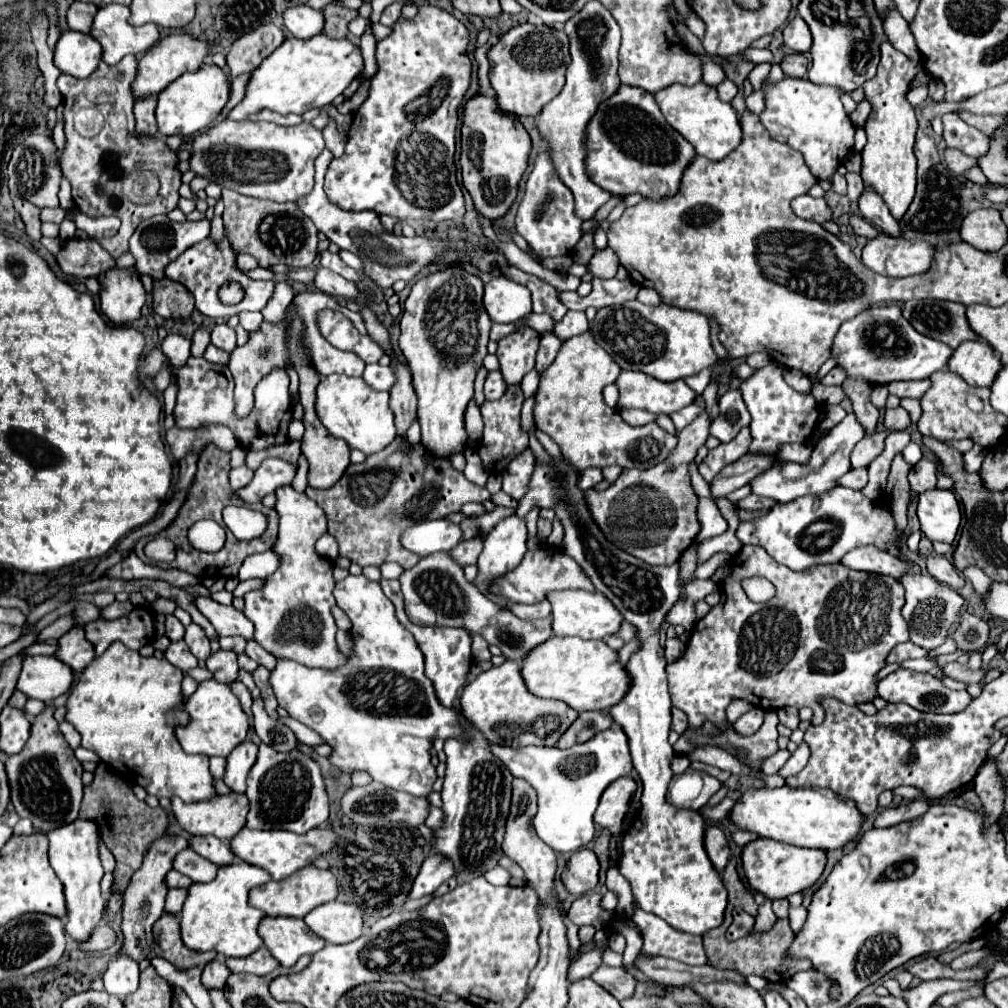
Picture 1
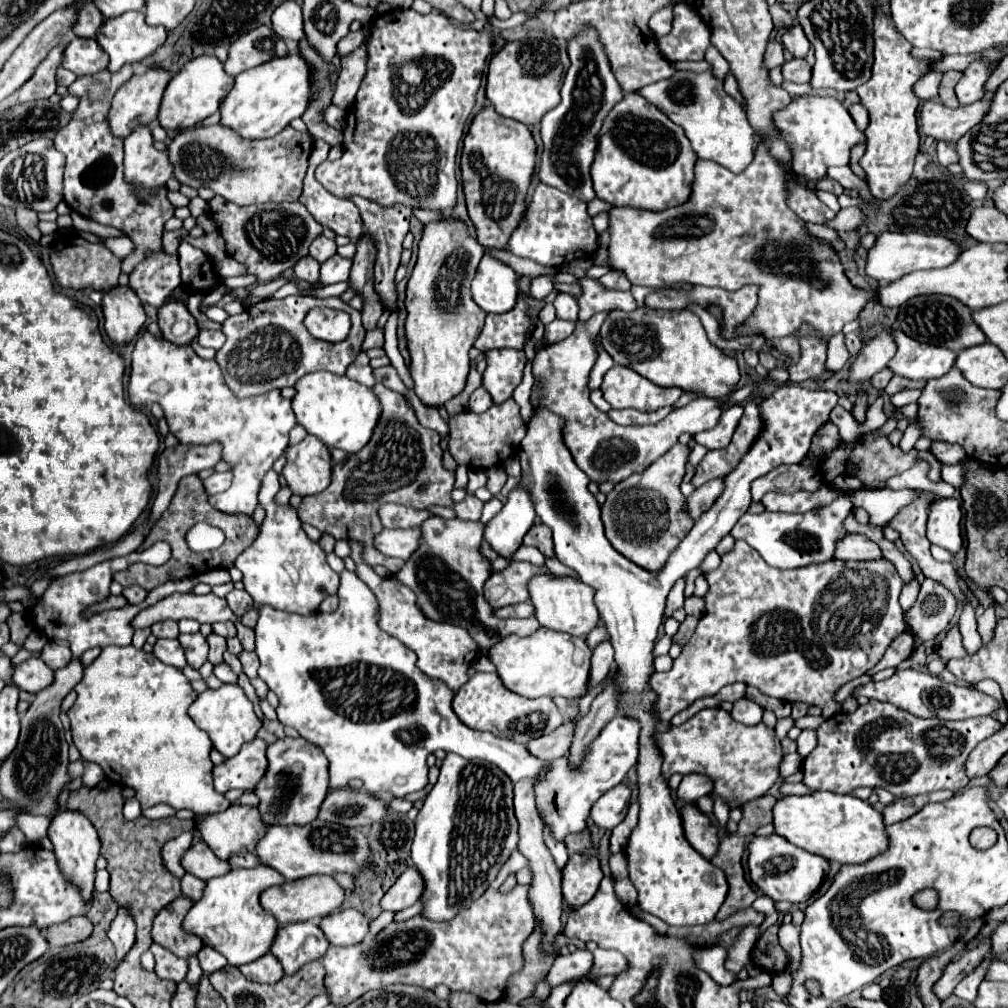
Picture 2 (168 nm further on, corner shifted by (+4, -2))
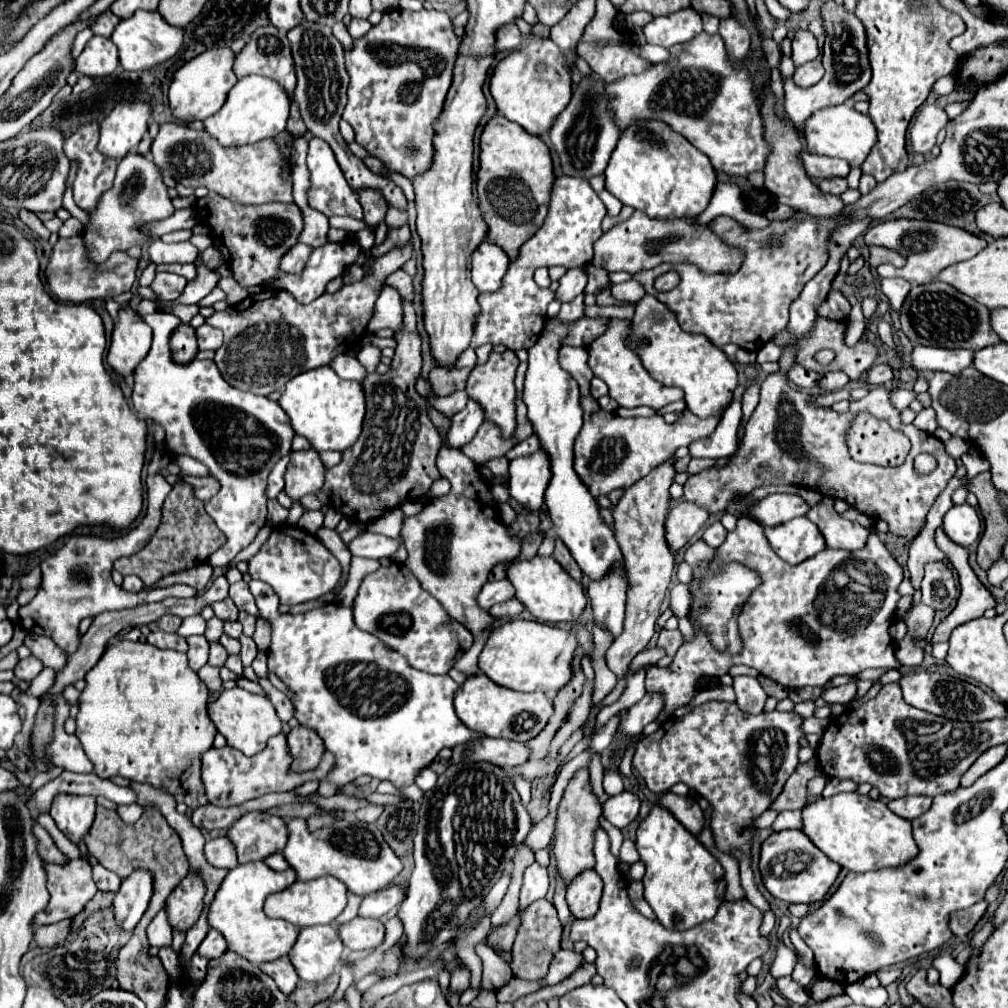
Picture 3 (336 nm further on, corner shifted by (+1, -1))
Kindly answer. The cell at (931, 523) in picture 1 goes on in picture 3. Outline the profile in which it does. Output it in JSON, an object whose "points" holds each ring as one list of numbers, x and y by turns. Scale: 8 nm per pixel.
{"points":[[970,504,952,506,944,516,944,532,960,546,970,546,980,536,980,516]]}

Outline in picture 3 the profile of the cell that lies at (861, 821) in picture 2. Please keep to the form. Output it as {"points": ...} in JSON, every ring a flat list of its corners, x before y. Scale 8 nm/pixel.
{"points":[[856,792,818,798,804,806,804,834,834,862,850,872,870,872,898,868,916,858,918,846,912,836,910,820,896,816,880,800]]}

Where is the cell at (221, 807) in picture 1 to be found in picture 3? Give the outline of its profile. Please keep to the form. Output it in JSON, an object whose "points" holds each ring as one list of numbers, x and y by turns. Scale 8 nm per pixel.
{"points":[[248,812,230,826,228,838,232,838,236,846,238,862,246,864,280,854,288,840,288,828,278,816,266,812]]}

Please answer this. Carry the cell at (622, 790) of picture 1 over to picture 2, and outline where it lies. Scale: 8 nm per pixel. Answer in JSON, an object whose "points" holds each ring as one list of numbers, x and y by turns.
{"points":[[627,783,615,785,597,799,597,803,591,809,591,821,601,829,611,831,625,819,629,809,629,799,631,799,629,785]]}

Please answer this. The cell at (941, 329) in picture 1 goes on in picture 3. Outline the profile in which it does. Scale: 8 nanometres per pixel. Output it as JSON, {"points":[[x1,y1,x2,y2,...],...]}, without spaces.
{"points":[[940,280,922,286,912,286,900,308,900,324,902,332,912,340,912,344,918,346,980,350,1002,342,990,326,990,310]]}

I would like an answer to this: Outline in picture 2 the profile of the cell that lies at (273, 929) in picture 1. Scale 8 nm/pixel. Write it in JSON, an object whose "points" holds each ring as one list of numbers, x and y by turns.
{"points":[[315,921,305,923,289,923,279,927,271,953,283,965,283,971,293,975,301,969,303,963,317,961,325,955,329,941]]}

